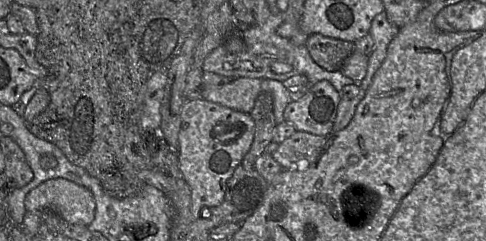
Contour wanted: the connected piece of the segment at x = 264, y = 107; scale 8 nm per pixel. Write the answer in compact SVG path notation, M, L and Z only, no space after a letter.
M261 92L250 112L254 120L254 139L241 164L254 167L257 157L265 153L266 147L273 142L277 123L274 115L273 96L269 92Z

